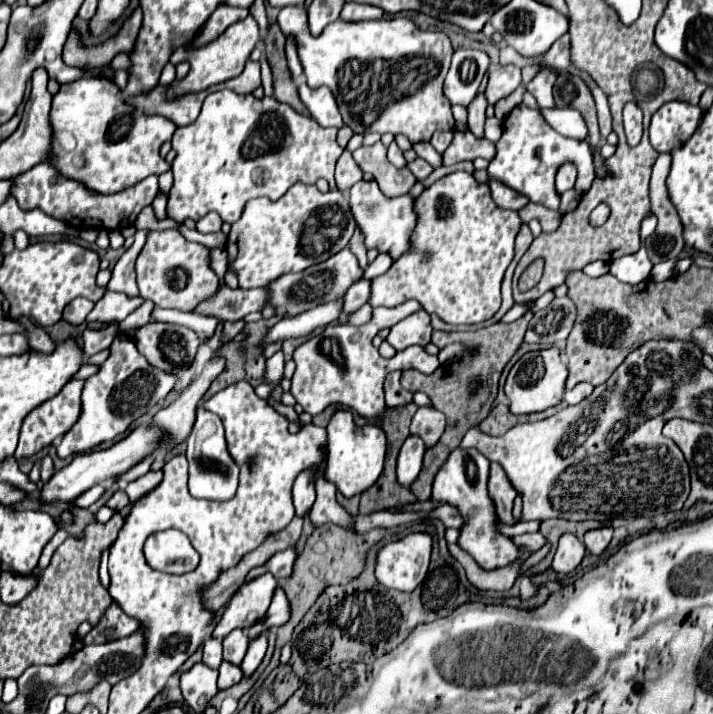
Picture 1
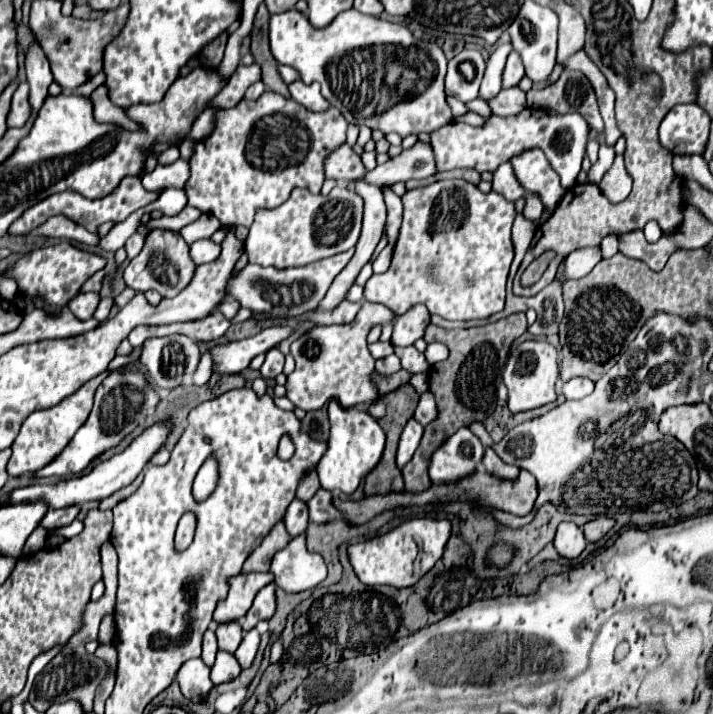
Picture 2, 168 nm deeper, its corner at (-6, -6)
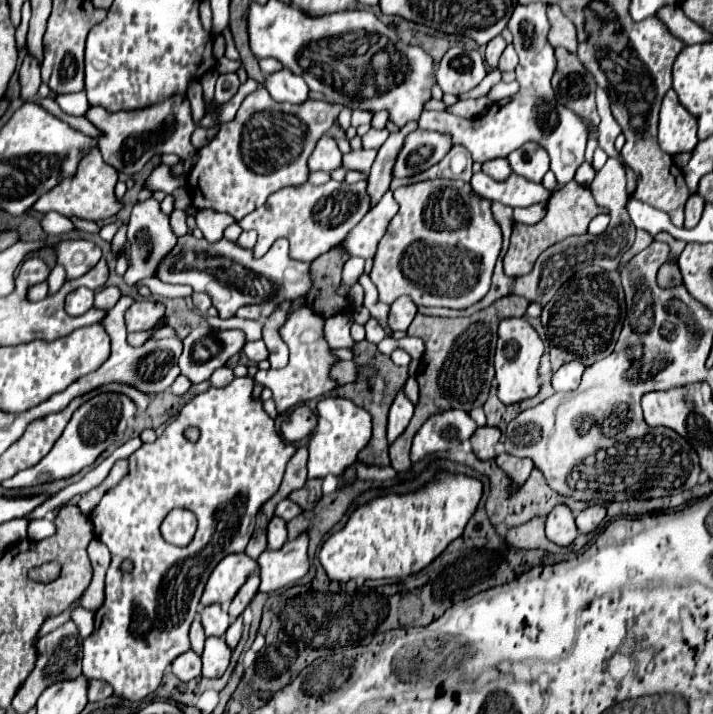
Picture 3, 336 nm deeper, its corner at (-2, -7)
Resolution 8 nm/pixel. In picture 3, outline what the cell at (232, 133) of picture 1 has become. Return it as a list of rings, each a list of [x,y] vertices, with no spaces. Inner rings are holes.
[[[259,87],[245,97],[235,119],[225,123],[219,133],[199,149],[199,165],[195,163],[187,175],[191,205],[199,211],[213,209],[229,213],[241,221],[279,189],[307,183],[309,155],[317,141],[331,129],[337,111],[337,105],[313,99],[303,105],[279,103],[271,99],[265,87]]]

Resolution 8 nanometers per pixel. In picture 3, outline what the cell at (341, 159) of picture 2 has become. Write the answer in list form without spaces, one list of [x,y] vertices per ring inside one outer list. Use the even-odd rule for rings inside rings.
[[[323,135],[323,139],[319,139],[315,151],[311,153],[309,159],[309,167],[311,171],[335,171],[343,165],[343,153],[337,147],[337,141],[329,135]]]

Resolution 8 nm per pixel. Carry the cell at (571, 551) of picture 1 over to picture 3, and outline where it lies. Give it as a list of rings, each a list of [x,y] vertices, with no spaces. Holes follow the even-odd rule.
[[[565,505],[555,507],[555,511],[551,511],[551,515],[547,515],[545,531],[547,531],[547,539],[553,541],[555,545],[569,547],[577,537],[575,517],[573,517],[571,509]]]

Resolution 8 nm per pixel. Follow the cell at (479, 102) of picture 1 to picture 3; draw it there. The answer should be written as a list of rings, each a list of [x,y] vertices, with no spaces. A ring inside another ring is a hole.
[[[497,35],[495,39],[491,39],[491,43],[487,43],[487,65],[491,69],[497,69],[497,63],[499,63],[499,57],[503,53],[503,49],[507,47],[505,39],[501,35]]]

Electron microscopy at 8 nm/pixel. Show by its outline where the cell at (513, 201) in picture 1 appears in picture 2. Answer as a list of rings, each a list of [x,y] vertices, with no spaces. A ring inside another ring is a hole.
[[[511,162],[501,164],[493,172],[493,190],[499,192],[501,196],[505,196],[509,202],[523,198],[525,190],[523,190],[523,186],[519,186],[519,180],[515,178],[515,172],[511,170]]]

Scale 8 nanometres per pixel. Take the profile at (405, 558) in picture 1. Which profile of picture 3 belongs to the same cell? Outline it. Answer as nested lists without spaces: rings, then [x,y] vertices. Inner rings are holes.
[[[439,473],[433,483],[427,487],[419,489],[417,493],[411,495],[389,495],[389,497],[379,497],[373,499],[371,503],[359,507],[345,529],[333,533],[321,547],[319,551],[319,561],[325,567],[327,575],[331,575],[333,581],[351,581],[351,579],[405,579],[409,575],[419,573],[425,569],[433,559],[437,559],[447,545],[457,539],[469,517],[473,515],[479,499],[483,493],[483,485],[477,479],[465,477],[465,475],[447,475]]]

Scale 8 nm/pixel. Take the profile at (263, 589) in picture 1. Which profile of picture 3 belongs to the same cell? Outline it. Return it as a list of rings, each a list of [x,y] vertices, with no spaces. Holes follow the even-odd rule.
[[[245,553],[227,555],[227,559],[223,559],[223,563],[219,563],[219,567],[215,567],[215,571],[211,573],[211,579],[207,581],[205,593],[201,597],[201,605],[229,605],[239,593],[239,587],[243,587],[243,583],[255,571],[259,571],[257,561],[253,561]]]

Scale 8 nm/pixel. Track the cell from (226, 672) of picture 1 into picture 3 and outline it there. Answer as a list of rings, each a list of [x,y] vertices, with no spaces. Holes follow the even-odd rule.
[[[207,637],[201,659],[203,659],[203,677],[221,677],[229,667],[231,649],[223,639]]]

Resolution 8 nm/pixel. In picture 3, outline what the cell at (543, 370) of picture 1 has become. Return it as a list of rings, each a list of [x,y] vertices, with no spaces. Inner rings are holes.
[[[525,317],[521,319],[503,319],[499,325],[499,341],[497,341],[497,353],[495,353],[495,379],[499,383],[499,399],[505,405],[521,403],[523,399],[535,397],[539,393],[539,361],[545,353],[545,345],[539,339],[537,331],[529,325]]]

